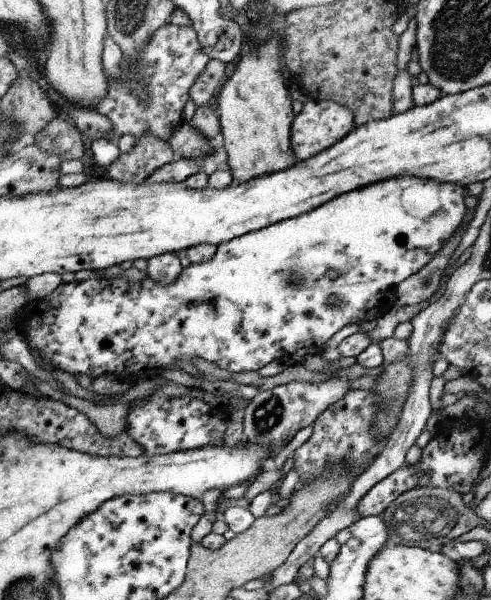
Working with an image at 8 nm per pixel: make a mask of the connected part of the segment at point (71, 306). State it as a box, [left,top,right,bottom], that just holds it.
[22,175,466,386]

